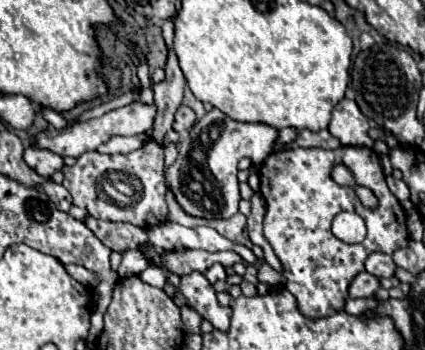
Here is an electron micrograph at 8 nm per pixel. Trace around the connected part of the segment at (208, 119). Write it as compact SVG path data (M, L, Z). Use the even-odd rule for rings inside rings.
M212 109L210 113L206 113L178 143L178 157L174 161L174 165L166 171L166 181L172 187L178 203L182 205L182 209L194 217L206 217L206 219L214 219L214 217L232 217L234 213L238 213L238 201L240 201L240 193L238 193L238 161L243 157L252 159L253 164L261 165L266 157L272 153L272 145L276 141L278 129L276 127L266 127L266 123L240 123L230 119L226 113L222 113L220 109Z

